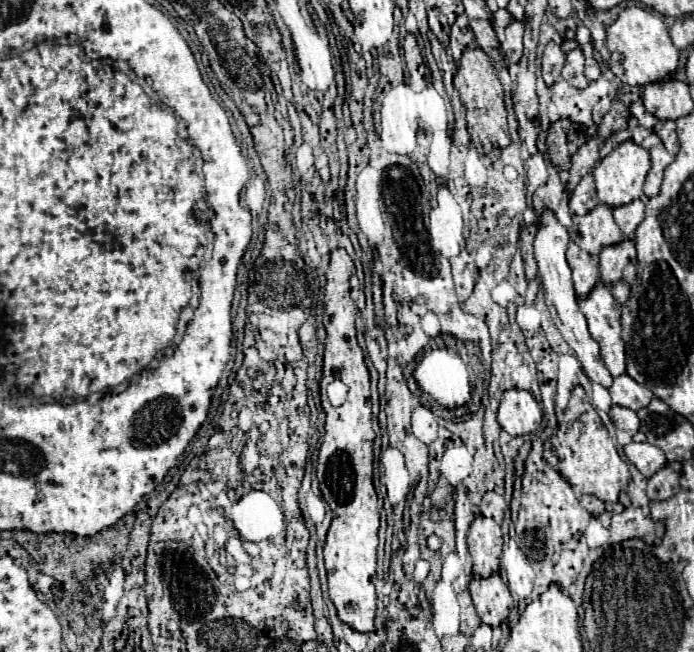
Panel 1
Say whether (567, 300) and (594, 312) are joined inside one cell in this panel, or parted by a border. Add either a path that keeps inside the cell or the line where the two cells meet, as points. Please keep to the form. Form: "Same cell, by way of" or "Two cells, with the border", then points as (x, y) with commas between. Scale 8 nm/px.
Two cells, with the border (578, 297), (577, 302), (581, 312), (583, 312), (587, 319), (589, 334), (599, 345), (601, 360), (603, 360), (607, 370), (609, 370), (614, 379)

